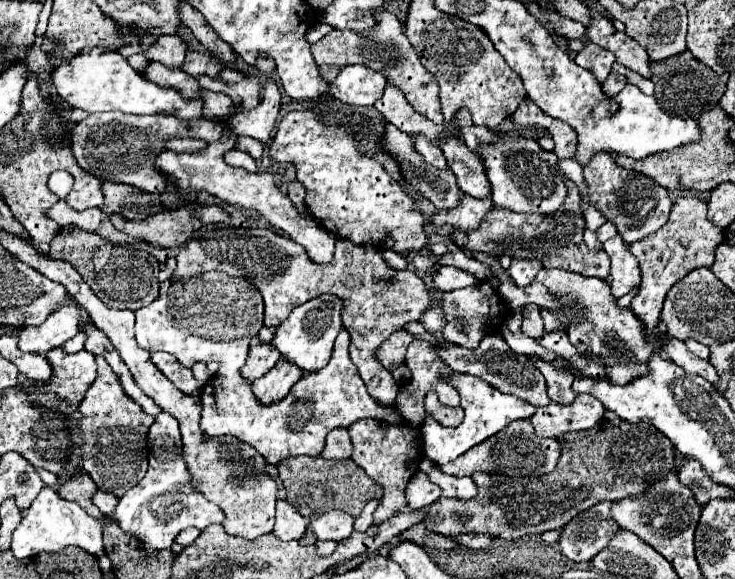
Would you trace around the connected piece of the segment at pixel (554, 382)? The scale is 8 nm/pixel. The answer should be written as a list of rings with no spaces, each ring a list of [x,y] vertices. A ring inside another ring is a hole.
[[[528,355],[528,359],[536,365],[536,369],[544,375],[546,385],[548,385],[548,395],[552,401],[556,403],[572,403],[574,401],[574,391],[572,391],[572,381],[574,375],[572,373],[560,373],[560,369],[552,369],[552,365],[548,365],[548,361],[540,359],[538,355]]]

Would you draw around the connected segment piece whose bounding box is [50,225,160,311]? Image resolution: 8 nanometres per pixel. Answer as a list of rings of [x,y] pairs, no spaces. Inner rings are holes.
[[[68,225],[68,229],[62,229],[56,235],[56,239],[50,243],[50,253],[52,253],[52,259],[62,259],[72,263],[76,271],[84,277],[84,281],[92,287],[92,291],[108,307],[136,311],[144,305],[150,305],[158,297],[160,263],[148,251],[114,245],[112,241],[96,233],[82,231],[76,225]]]

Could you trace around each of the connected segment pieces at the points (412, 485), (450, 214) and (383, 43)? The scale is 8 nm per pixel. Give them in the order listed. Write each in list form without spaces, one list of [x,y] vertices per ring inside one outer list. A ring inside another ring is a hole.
[[[416,471],[406,487],[406,499],[410,509],[422,509],[432,505],[440,497],[440,487],[434,485],[424,471]]]
[[[464,197],[462,203],[456,209],[448,209],[448,211],[438,211],[432,217],[434,225],[452,225],[458,231],[468,233],[468,229],[478,229],[480,221],[486,217],[486,213],[490,213],[494,209],[490,199],[474,199],[474,197]]]
[[[380,9],[376,13],[376,21],[378,21],[376,29],[372,29],[366,35],[358,35],[358,33],[346,31],[346,29],[344,31],[334,29],[324,39],[320,39],[318,43],[314,43],[310,47],[316,63],[320,65],[322,77],[326,81],[334,81],[334,77],[336,77],[336,73],[338,73],[340,67],[350,65],[350,63],[364,63],[364,65],[368,65],[372,69],[384,71],[386,77],[388,77],[388,81],[394,83],[396,87],[400,87],[404,91],[408,103],[418,113],[422,113],[424,117],[432,119],[438,125],[444,123],[444,117],[442,117],[442,111],[440,111],[440,89],[436,85],[436,79],[420,63],[416,51],[412,49],[408,37],[402,31],[402,25],[398,23],[398,19],[392,13],[388,13],[384,9]]]

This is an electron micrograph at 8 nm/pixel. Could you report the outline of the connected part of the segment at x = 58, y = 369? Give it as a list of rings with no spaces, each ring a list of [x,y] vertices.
[[[56,347],[48,351],[48,361],[54,367],[54,379],[36,385],[44,387],[46,391],[54,391],[78,405],[96,377],[94,355],[86,349],[78,353],[66,353],[64,349]]]

